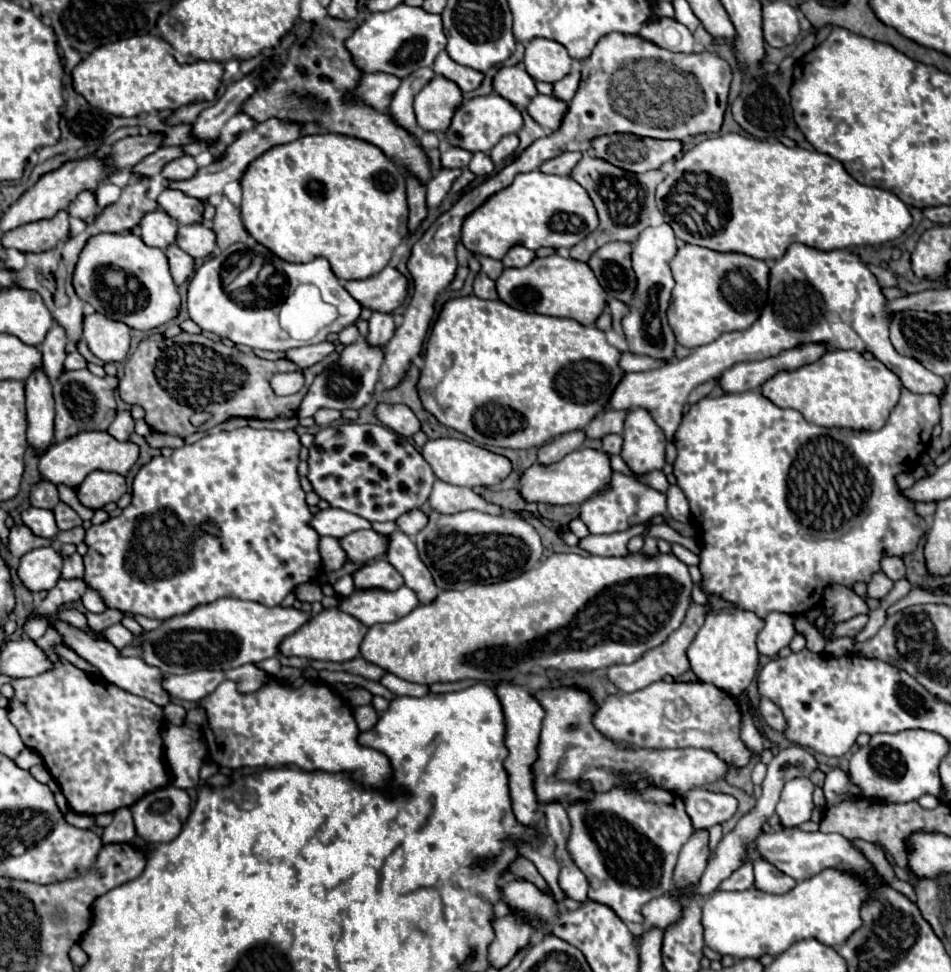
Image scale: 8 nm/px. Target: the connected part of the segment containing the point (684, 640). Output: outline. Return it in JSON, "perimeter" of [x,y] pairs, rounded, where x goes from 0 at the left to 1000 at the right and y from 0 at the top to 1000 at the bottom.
{"perimeter":[[[726,619],[723,630],[721,630],[721,636],[719,636],[719,640],[717,640],[717,644],[715,644],[713,648],[709,648],[694,665],[690,665],[690,667],[677,671],[673,679],[669,679],[669,681],[665,681],[665,683],[648,683],[648,685],[641,685],[641,687],[639,687],[639,698],[641,698],[641,700],[648,704],[648,708],[654,710],[654,712],[669,712],[669,710],[673,710],[673,708],[679,708],[679,706],[686,704],[686,702],[696,700],[698,695],[711,698],[711,695],[719,693],[721,689],[726,689],[723,677],[721,677],[721,669],[723,669],[726,660],[730,658],[734,646],[740,642],[742,628],[744,628],[742,623],[736,623],[736,621],[732,621],[732,619]]]}

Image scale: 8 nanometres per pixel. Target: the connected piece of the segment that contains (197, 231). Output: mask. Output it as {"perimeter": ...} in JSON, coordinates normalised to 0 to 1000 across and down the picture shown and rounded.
{"perimeter":[[[212,228],[189,233],[185,241],[185,251],[202,265],[219,265],[223,259],[227,259],[227,243]]]}

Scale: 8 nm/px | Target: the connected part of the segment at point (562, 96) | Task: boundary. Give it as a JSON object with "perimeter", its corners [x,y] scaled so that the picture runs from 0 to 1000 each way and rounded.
{"perimeter":[[[601,72],[601,74],[595,76],[591,82],[587,82],[587,84],[580,86],[580,88],[583,88],[580,99],[587,101],[587,103],[591,103],[591,105],[601,103],[601,99],[604,99],[604,95],[606,95],[608,82],[610,82],[610,74],[608,74],[608,72]]]}

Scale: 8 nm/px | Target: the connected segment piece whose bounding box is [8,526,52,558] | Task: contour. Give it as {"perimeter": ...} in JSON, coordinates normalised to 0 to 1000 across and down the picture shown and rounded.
{"perimeter":[[[13,541],[11,543],[11,551],[8,551],[8,566],[13,572],[23,574],[27,568],[36,566],[36,556],[38,556],[38,564],[46,562],[46,560],[55,560],[55,556],[46,556],[34,549],[34,545],[29,541]]]}

